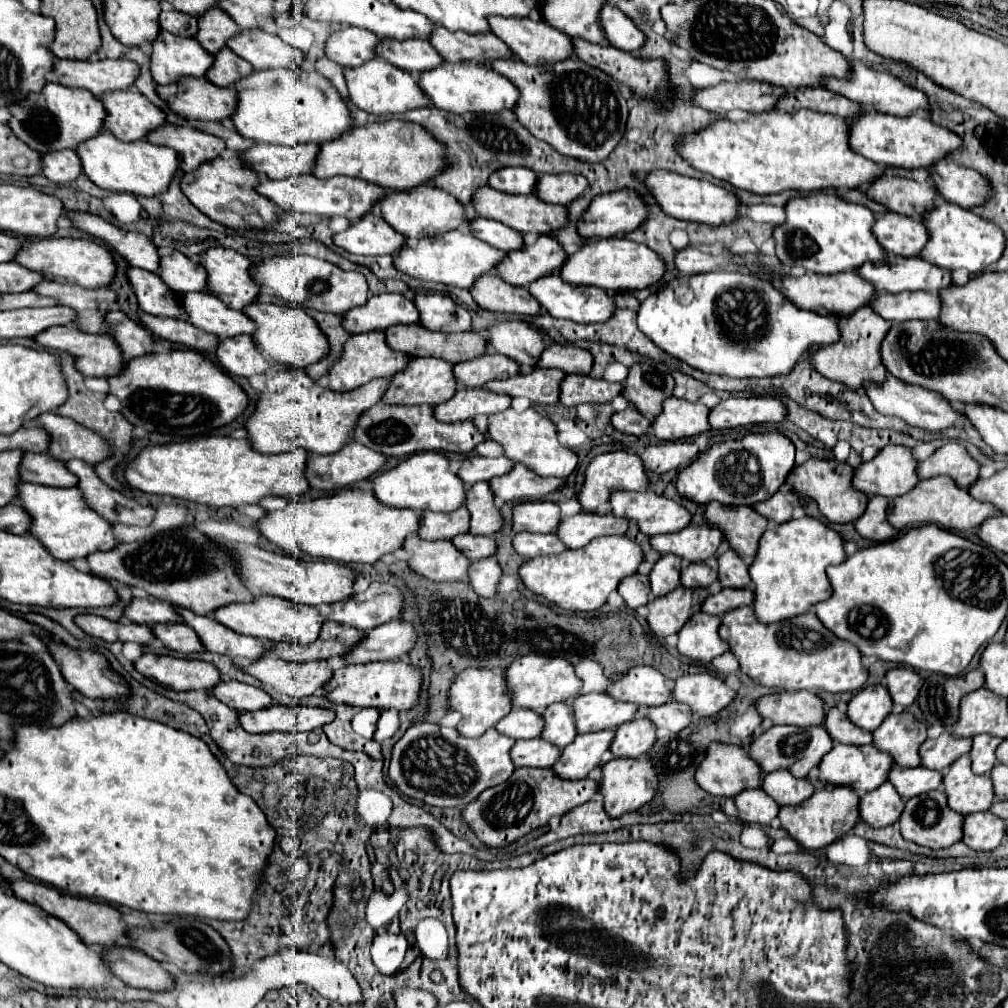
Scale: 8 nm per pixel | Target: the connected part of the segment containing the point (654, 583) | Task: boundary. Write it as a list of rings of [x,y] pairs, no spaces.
[[[663,555],[651,569],[649,581],[651,581],[651,593],[655,597],[667,595],[679,585],[679,571],[681,571],[681,557],[675,555]]]

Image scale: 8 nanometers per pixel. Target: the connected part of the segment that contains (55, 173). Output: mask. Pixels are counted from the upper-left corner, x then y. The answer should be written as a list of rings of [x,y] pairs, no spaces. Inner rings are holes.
[[[71,149],[43,155],[43,175],[59,185],[75,181],[83,173],[79,155]]]

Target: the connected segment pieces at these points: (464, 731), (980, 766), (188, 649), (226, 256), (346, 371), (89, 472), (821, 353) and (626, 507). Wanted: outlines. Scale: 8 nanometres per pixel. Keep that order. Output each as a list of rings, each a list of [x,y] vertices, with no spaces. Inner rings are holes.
[[[465,669],[451,681],[449,695],[447,695],[449,711],[457,711],[463,715],[463,723],[457,725],[457,731],[465,737],[479,737],[489,727],[493,727],[501,717],[505,717],[511,711],[511,699],[505,693],[505,679],[501,673],[493,673],[489,669]]]
[[[979,735],[973,737],[973,747],[971,747],[971,769],[977,775],[983,775],[993,769],[995,765],[995,749],[1003,739],[991,737],[991,735]]]
[[[159,623],[151,627],[153,635],[163,641],[165,647],[179,651],[179,653],[193,653],[193,651],[203,651],[203,645],[197,637],[197,633],[183,625],[183,623]]]
[[[211,247],[199,255],[199,263],[207,271],[207,293],[227,297],[229,307],[243,309],[257,297],[259,285],[249,275],[251,261],[245,255],[225,247]]]
[[[383,331],[351,335],[343,345],[341,357],[327,371],[329,389],[333,389],[333,391],[351,391],[351,389],[361,387],[361,385],[365,385],[365,383],[369,383],[371,379],[377,379],[377,377],[387,377],[389,379],[391,375],[395,375],[399,369],[403,369],[407,365],[407,359],[409,359],[409,355],[395,353],[393,349],[387,349]]]
[[[67,461],[67,469],[79,479],[77,489],[81,491],[85,503],[93,509],[99,511],[101,517],[109,523],[123,523],[123,525],[149,525],[155,509],[145,507],[137,503],[131,497],[121,495],[119,491],[109,489],[93,471],[91,465],[83,461]]]
[[[863,307],[851,317],[839,319],[841,339],[835,345],[823,345],[817,349],[811,349],[811,361],[815,369],[833,381],[843,381],[847,389],[861,391],[865,383],[883,385],[887,379],[887,369],[883,369],[883,357],[879,357],[879,345],[883,343],[883,337],[887,337],[887,329],[891,329],[891,321],[879,317],[871,307]]]
[[[615,491],[609,497],[609,505],[615,517],[635,521],[639,531],[649,537],[681,531],[691,521],[683,505],[655,495],[653,491]]]

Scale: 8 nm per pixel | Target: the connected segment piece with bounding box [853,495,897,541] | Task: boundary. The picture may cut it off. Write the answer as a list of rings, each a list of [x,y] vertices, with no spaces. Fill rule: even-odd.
[[[869,497],[869,505],[863,515],[853,523],[855,531],[871,541],[885,541],[891,539],[897,531],[887,525],[887,507],[889,501],[885,497]]]

